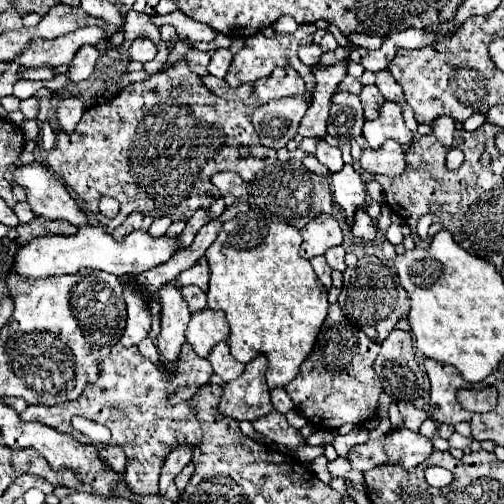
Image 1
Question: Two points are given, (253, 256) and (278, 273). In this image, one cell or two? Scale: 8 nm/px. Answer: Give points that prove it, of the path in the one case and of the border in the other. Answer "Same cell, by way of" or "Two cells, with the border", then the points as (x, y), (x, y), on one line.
Same cell, by way of (267, 258)

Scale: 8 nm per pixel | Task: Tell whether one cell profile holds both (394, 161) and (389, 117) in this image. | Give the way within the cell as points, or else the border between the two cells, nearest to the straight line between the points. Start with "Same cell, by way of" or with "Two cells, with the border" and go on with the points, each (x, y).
Two cells, with the border (362, 135), (373, 149), (380, 148), (386, 140), (395, 140), (398, 144), (405, 147)

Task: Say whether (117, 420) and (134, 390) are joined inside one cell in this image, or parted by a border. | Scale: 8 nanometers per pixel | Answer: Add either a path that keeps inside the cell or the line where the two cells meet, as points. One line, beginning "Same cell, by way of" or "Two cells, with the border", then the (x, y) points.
Same cell, by way of (123, 405)

